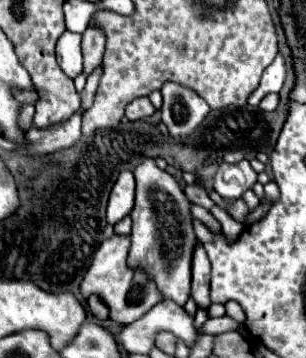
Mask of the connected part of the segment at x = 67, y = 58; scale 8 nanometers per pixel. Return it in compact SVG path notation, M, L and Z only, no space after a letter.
M64 32L56 42L56 56L60 68L70 76L76 78L76 74L82 70L82 34L76 32Z

